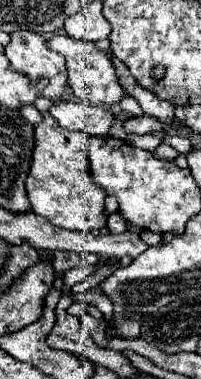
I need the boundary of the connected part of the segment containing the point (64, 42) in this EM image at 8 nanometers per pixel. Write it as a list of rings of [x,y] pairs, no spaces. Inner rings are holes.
[[[55,34],[47,40],[47,46],[51,50],[59,52],[67,60],[67,70],[69,70],[69,76],[71,76],[71,90],[81,100],[91,102],[91,104],[115,104],[127,94],[117,80],[111,58],[105,52],[97,50],[91,42],[83,42],[83,40],[73,42],[73,38],[69,38],[67,34]]]

